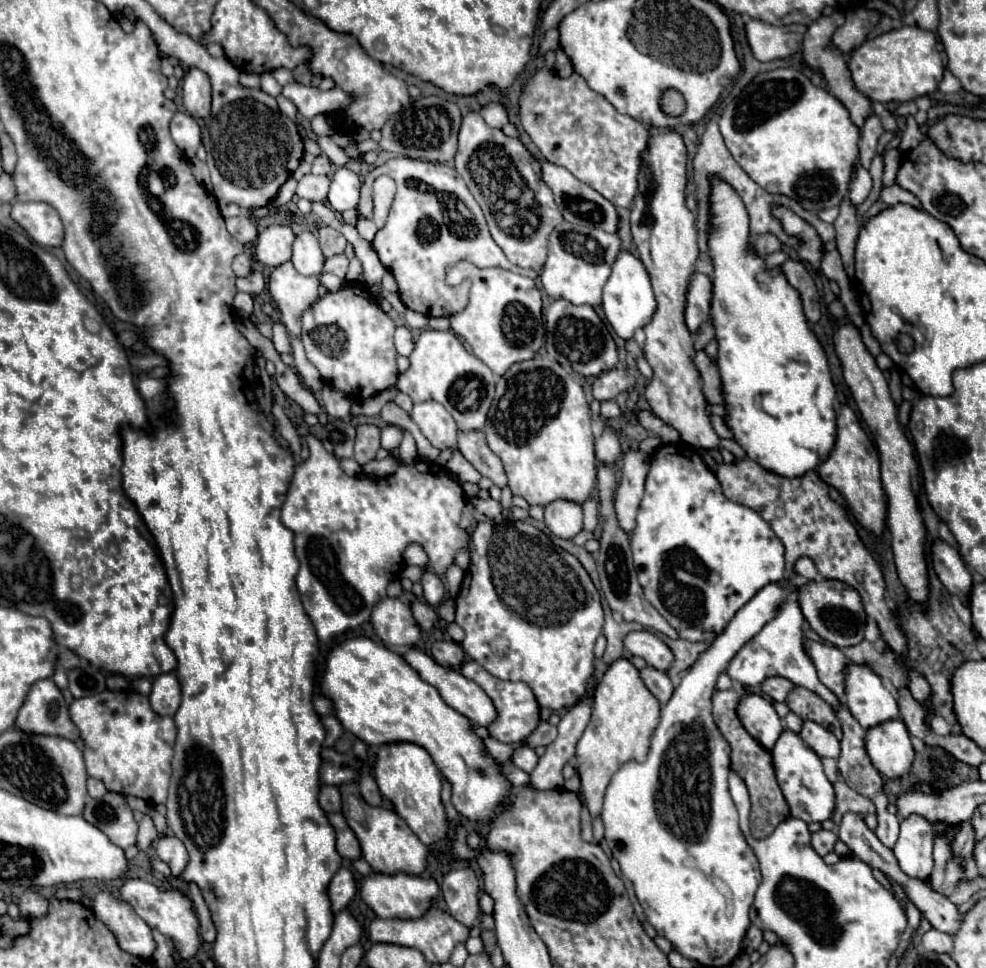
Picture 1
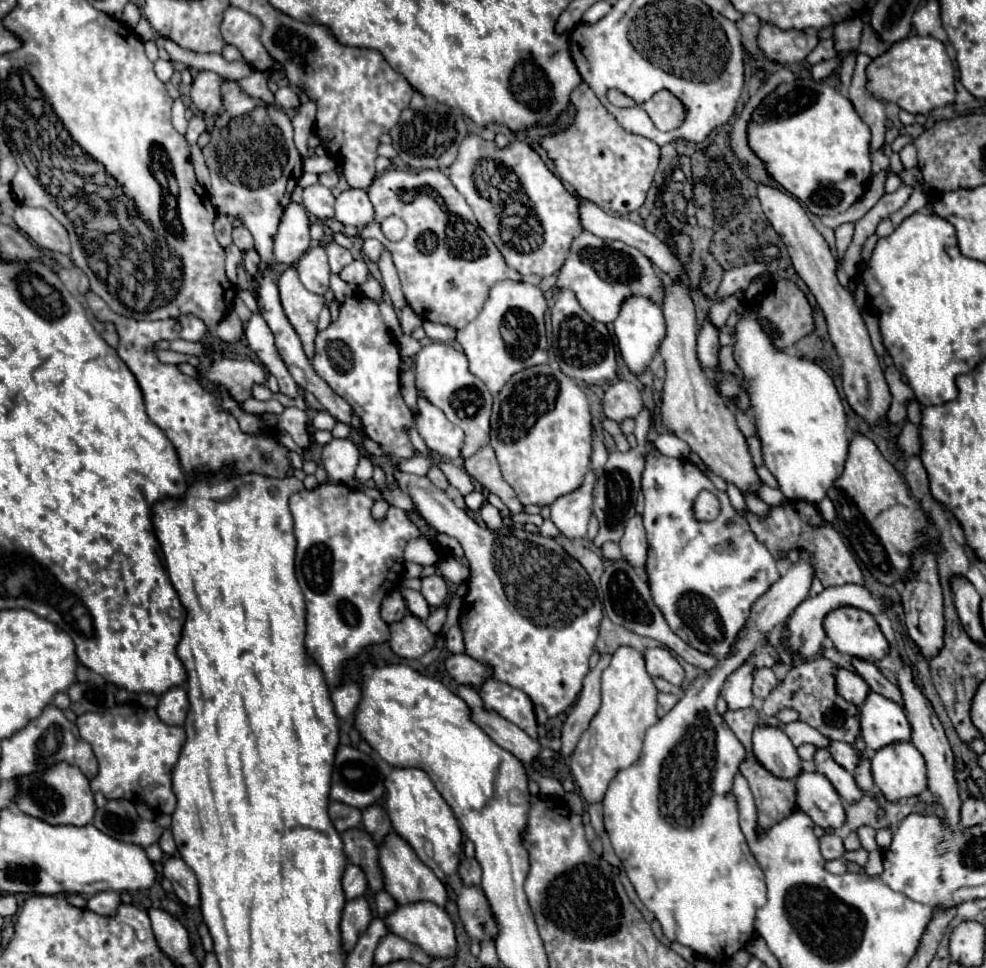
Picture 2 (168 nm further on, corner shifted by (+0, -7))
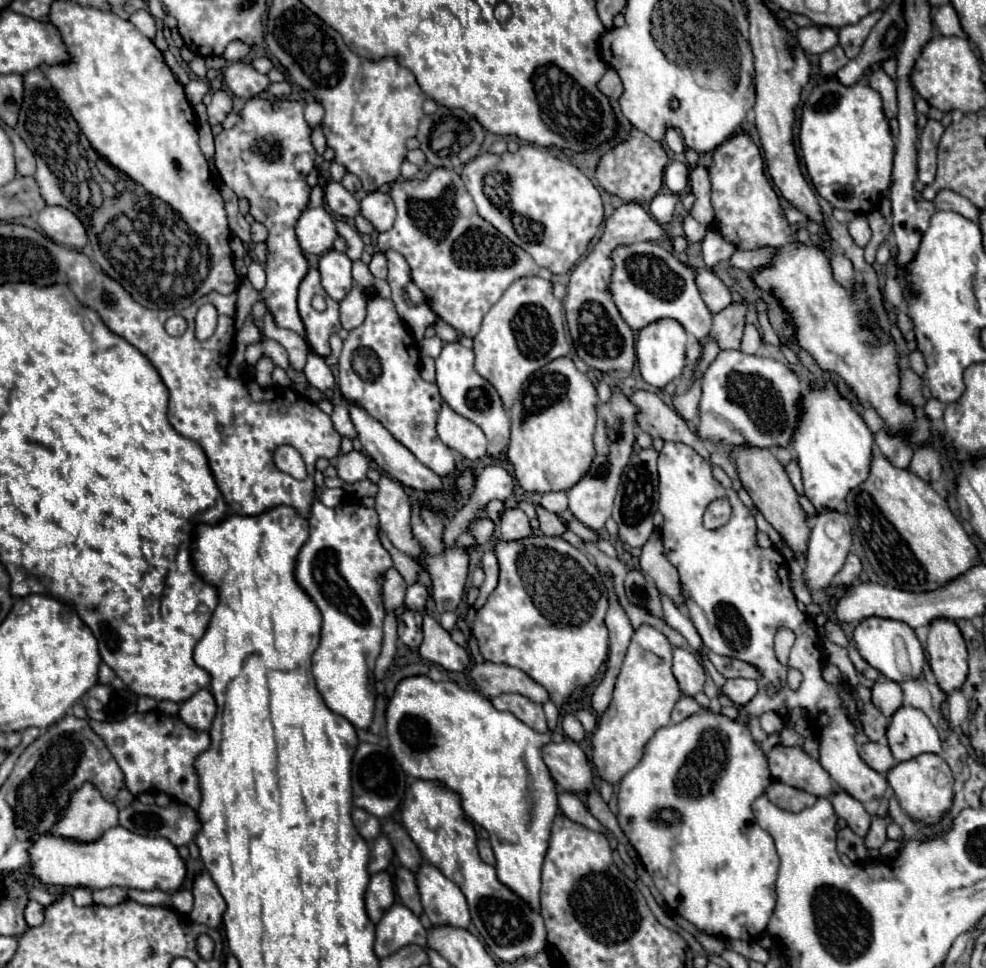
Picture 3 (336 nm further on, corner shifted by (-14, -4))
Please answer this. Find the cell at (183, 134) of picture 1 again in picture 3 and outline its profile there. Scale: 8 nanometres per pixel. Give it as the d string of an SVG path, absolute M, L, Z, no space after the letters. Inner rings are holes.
M217 91L213 93L213 101L207 107L207 115L209 115L209 125L215 127L219 123L225 121L225 117L231 113L231 99L225 91Z

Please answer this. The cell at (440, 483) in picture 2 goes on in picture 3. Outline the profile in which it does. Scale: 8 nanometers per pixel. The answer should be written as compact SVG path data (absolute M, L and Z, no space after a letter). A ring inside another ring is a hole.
M373 295L367 301L365 321L349 331L339 355L339 391L345 399L361 403L371 417L381 421L391 435L403 443L423 465L441 477L455 471L453 451L441 443L435 431L441 395L435 383L419 377L417 345L399 319L391 299Z

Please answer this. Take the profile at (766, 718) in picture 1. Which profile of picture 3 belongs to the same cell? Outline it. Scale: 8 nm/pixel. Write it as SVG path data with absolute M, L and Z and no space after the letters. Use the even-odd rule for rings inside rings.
M777 743L769 751L767 759L773 779L803 789L807 793L815 793L815 797L833 795L833 783L829 773L819 765L817 759L805 753L803 747L785 747Z

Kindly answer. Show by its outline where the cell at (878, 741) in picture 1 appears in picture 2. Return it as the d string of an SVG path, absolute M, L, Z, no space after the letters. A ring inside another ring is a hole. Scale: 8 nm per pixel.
M897 742L877 750L871 758L871 774L889 802L919 796L927 790L927 768L911 742Z

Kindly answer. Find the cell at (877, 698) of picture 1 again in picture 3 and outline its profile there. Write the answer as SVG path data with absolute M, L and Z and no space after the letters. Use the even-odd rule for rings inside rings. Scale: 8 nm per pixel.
M899 707L887 727L887 741L897 761L907 761L919 753L943 753L941 739L929 717L915 707Z

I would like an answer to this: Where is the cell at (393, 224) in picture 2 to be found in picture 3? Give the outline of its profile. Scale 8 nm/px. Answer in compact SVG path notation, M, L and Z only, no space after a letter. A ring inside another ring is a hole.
M373 191L367 193L361 203L361 215L377 229L377 231L387 231L391 229L393 221L395 221L395 205L391 201L391 197L383 191Z

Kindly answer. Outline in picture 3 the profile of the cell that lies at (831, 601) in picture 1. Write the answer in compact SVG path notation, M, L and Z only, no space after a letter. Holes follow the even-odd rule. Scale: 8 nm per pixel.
M867 617L855 627L853 641L855 641L861 657L871 667L879 669L887 679L893 679L893 681L917 679L921 669L923 669L923 661L925 661L923 647L919 643L919 639L915 637L913 629L907 623L893 621L893 619L883 619L883 617ZM897 647L899 647L899 657L897 657ZM901 657L905 657L905 659L899 661Z

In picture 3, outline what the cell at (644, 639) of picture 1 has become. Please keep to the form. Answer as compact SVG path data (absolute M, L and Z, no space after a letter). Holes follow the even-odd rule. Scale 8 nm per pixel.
M673 649L673 675L685 695L695 695L703 689L705 671L697 657L687 649Z

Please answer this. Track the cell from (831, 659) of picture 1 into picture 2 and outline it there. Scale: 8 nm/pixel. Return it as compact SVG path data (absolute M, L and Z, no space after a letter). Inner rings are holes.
M839 668L837 672L837 690L847 702L855 706L861 706L865 702L865 696L869 696L871 692L871 688L865 684L865 680L859 674L843 668Z

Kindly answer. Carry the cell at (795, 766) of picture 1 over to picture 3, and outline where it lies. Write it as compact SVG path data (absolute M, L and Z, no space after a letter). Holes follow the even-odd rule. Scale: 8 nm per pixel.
M835 789L835 795L831 795L831 805L835 809L835 815L839 819L845 819L847 825L861 837L865 837L869 825L871 825L871 815L865 811L865 807L855 801L849 793L843 793L843 789Z

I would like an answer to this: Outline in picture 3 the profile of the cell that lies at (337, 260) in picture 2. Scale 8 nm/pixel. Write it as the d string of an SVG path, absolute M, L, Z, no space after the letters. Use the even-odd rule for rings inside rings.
M361 259L353 261L353 279L359 287L371 287L373 285L373 277Z

